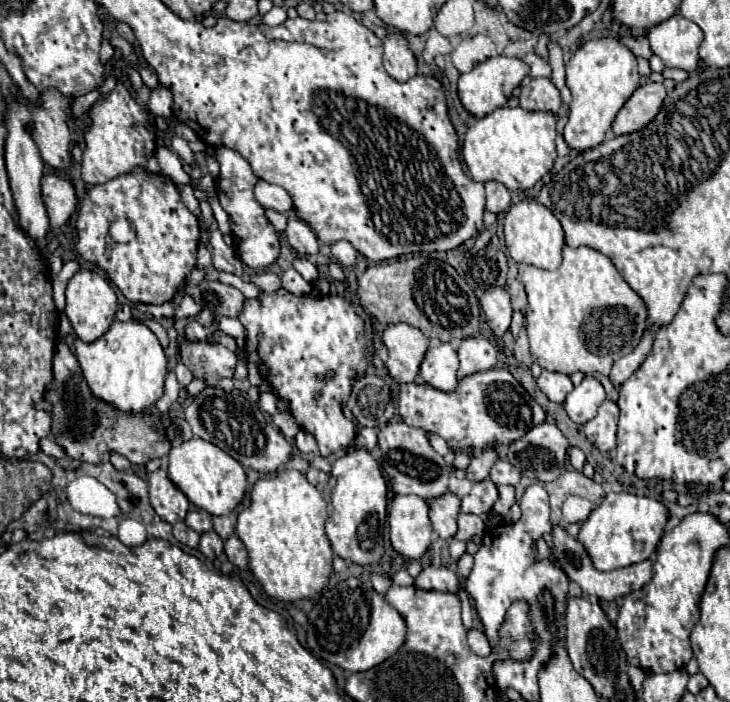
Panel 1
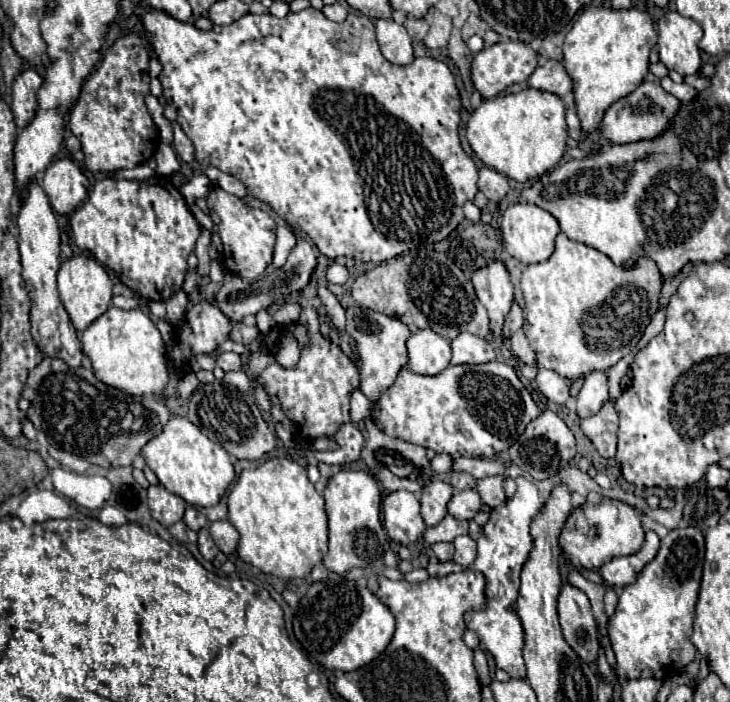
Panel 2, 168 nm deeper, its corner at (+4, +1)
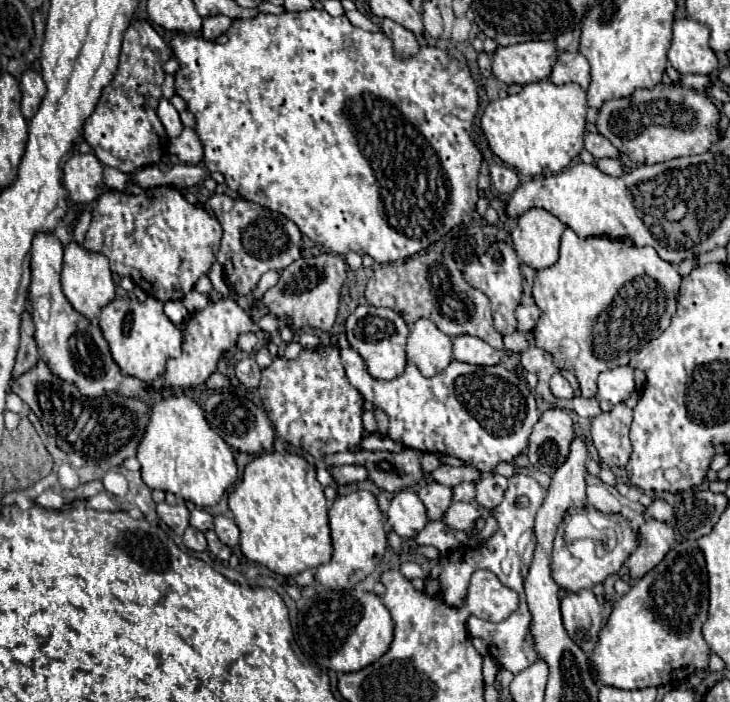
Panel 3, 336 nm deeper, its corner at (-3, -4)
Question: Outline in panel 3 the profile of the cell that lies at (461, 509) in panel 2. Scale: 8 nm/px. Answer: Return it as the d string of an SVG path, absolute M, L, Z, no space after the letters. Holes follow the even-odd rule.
M453 501L451 507L445 513L445 523L457 531L467 531L471 533L475 527L475 521L481 517L481 511L475 503L459 503Z

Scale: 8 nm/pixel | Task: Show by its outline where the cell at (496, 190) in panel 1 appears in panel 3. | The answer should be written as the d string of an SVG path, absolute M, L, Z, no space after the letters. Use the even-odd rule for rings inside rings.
M491 165L489 167L489 177L491 177L491 185L495 187L495 191L499 193L513 193L519 185L519 177L513 169L505 167L505 165Z

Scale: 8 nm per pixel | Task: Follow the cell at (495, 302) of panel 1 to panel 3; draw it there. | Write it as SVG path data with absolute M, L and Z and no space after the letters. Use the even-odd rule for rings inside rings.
M493 243L489 247L489 251L475 259L467 269L465 269L465 279L479 291L483 291L493 307L493 317L495 317L495 329L501 335L509 335L517 329L517 319L515 319L515 309L521 303L521 271L519 271L519 259L517 253L513 251L511 245L507 243Z

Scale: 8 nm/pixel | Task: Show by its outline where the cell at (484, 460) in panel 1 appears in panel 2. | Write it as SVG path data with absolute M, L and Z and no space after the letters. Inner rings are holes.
M454 472L450 476L450 484L456 488L456 490L472 490L476 486L476 480L470 476L470 474L464 474L464 472Z

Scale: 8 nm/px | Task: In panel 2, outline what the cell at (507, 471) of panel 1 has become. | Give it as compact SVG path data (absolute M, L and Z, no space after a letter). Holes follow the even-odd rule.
M454 458L450 472L468 472L474 478L486 478L492 474L504 474L504 464L490 458Z

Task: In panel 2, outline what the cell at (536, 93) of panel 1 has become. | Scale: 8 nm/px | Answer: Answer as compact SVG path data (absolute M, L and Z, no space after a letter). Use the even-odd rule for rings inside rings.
M548 60L534 70L534 74L528 78L528 86L538 88L538 90L546 90L546 92L554 92L562 98L568 92L572 92L574 80L570 78L570 74L566 72L562 62Z

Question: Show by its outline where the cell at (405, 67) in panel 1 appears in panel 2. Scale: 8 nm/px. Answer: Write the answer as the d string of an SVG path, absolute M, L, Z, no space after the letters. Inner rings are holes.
M376 20L376 36L384 58L392 64L410 64L412 56L412 42L402 24L394 20Z

